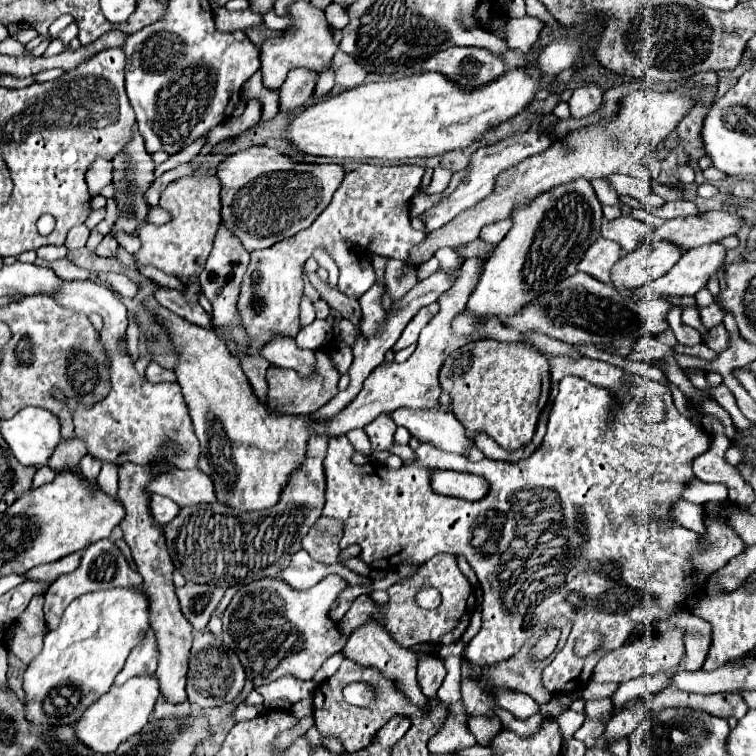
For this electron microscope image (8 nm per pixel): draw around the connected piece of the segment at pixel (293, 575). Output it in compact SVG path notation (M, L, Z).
M304 549L294 554L290 566L280 574L280 578L284 582L288 582L292 588L304 590L304 588L318 584L322 578L329 574L342 576L350 586L369 585L371 582L369 577L360 576L340 563L327 565L316 562Z

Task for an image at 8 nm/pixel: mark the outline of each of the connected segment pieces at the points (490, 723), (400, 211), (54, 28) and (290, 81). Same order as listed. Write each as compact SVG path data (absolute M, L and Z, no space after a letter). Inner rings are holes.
M486 716L470 718L470 732L474 736L492 736L494 738L500 728L502 728L502 724L500 724L498 718L492 718L492 720L486 718Z
M360 164L356 170L346 174L332 202L312 222L312 226L266 250L254 250L250 254L250 266L242 282L238 310L244 328L252 338L254 350L260 350L274 332L292 338L298 334L298 304L304 288L304 262L316 248L326 250L334 258L340 268L340 290L346 296L356 298L360 298L376 280L370 264L362 264L364 260L358 256L358 250L366 250L370 246L370 254L404 262L410 260L410 250L426 238L426 232L410 226L408 212L410 198L414 196L422 176L424 168L418 166Z
M63 15L58 19L56 19L50 25L49 31L48 31L52 40L58 39L59 33L72 22L74 22L74 18L71 15Z
M294 68L288 72L286 82L280 88L280 112L292 114L312 96L316 84L316 76L310 70Z

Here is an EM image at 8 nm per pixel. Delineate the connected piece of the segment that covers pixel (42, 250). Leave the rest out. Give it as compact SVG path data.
M40 246L36 250L36 256L46 260L46 262L52 262L52 260L58 260L58 258L66 258L66 252L68 252L66 246Z

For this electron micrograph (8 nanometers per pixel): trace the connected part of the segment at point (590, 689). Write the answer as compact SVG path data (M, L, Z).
M590 682L587 685L587 688L583 690L581 693L582 698L586 700L594 700L594 699L603 699L614 693L616 689L611 687L609 684L603 684L601 686L597 686L596 682Z

